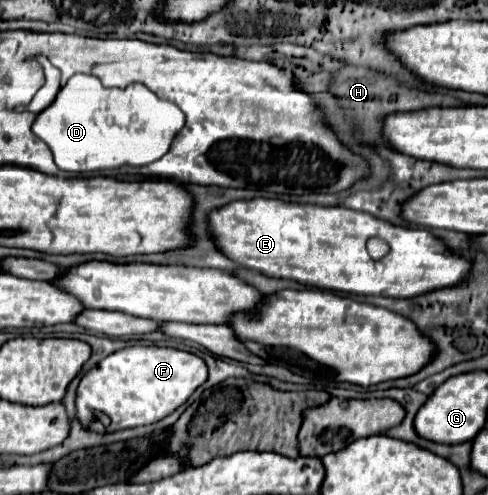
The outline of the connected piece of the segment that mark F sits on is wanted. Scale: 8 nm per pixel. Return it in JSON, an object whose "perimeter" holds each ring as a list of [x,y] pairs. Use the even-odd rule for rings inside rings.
{"perimeter":[[[154,345],[126,347],[102,359],[98,367],[90,369],[82,377],[76,395],[76,417],[84,427],[100,433],[150,425],[176,411],[180,405],[184,405],[186,399],[202,383],[206,383],[206,379],[208,367],[204,359],[194,353]],[[104,415],[108,415],[110,419],[106,429]]]}

